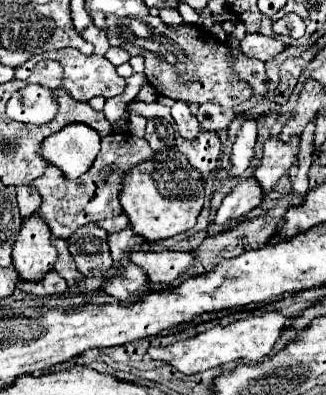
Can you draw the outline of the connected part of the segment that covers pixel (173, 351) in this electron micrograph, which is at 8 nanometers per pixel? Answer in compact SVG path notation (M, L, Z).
M271 309L271 311L263 311L261 315L249 315L245 319L239 319L227 327L213 327L203 331L197 337L167 345L167 347L149 347L149 355L151 359L159 359L165 361L169 365L173 365L177 371L185 373L185 375L193 375L193 373L201 373L213 367L219 367L223 363L229 361L261 361L263 357L267 357L273 351L275 341L279 339L279 335L285 329L285 315Z

